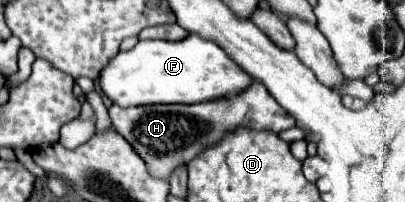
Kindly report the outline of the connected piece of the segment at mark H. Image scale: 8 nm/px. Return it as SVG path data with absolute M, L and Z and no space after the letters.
M254 82L248 90L236 96L200 102L200 104L158 104L158 106L132 106L122 108L112 104L108 108L110 120L114 120L114 130L130 142L132 150L146 162L148 172L154 178L168 180L174 168L186 166L206 148L220 142L226 132L242 126L250 130L270 130L274 134L292 128L294 118L270 96L270 92Z

